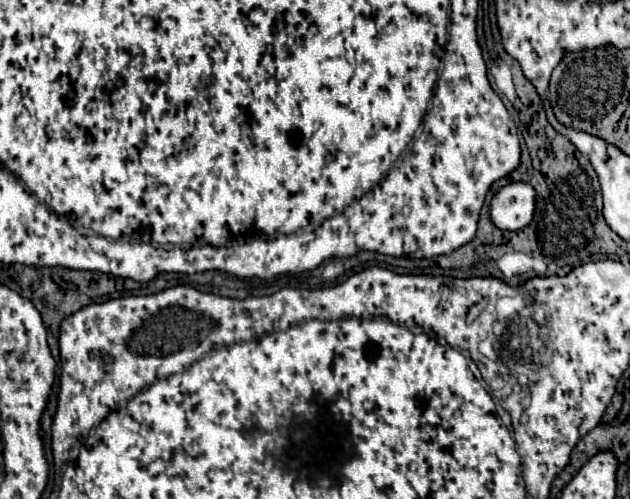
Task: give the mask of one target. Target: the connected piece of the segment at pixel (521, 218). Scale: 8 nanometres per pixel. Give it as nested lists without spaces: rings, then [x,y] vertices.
[[[510,183],[502,187],[490,207],[490,217],[498,229],[524,229],[536,209],[536,191],[530,183]]]

